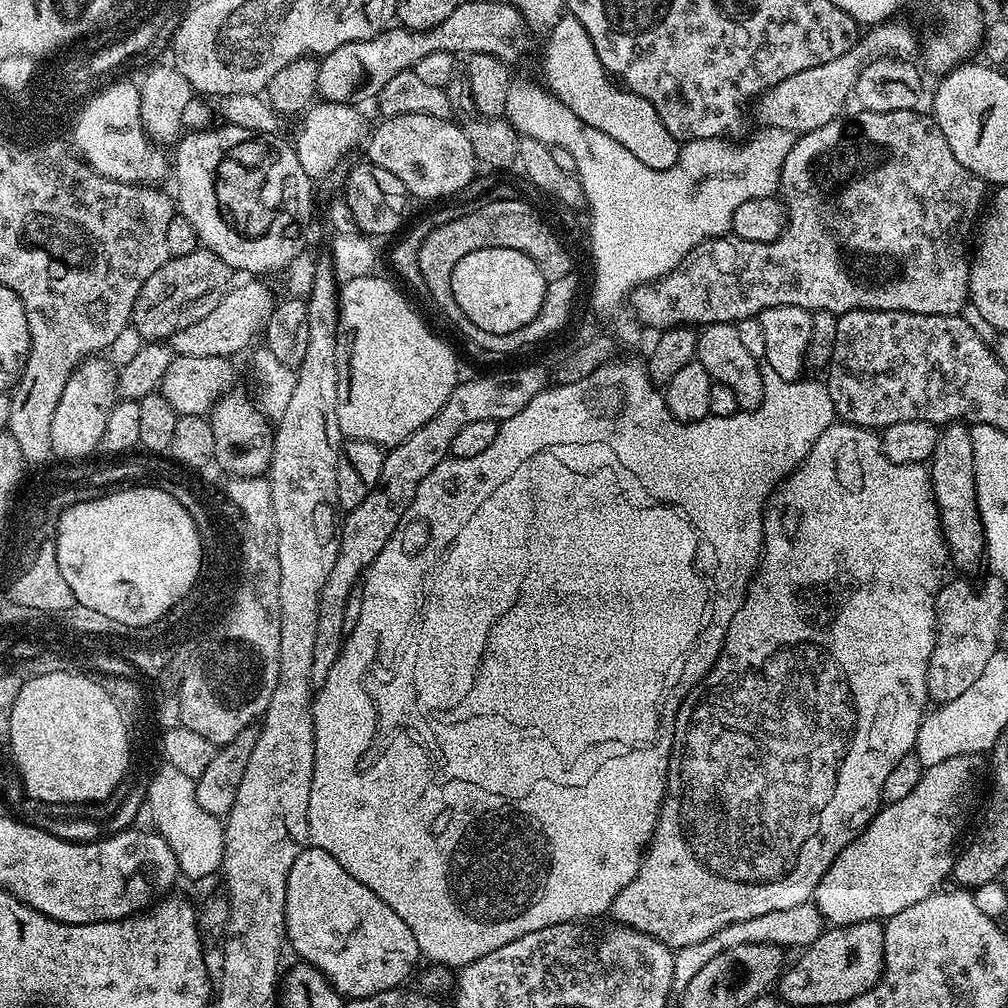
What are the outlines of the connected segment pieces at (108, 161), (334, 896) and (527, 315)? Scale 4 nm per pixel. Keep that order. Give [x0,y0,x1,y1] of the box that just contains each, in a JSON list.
[[71,80,170,186],[286,846,421,1000],[453,248,546,334]]

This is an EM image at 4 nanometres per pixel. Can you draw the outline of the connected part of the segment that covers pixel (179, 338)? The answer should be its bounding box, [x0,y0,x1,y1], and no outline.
[170,278,274,358]

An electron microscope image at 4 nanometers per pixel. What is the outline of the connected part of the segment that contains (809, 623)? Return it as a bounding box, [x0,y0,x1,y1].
[610,422,949,950]

